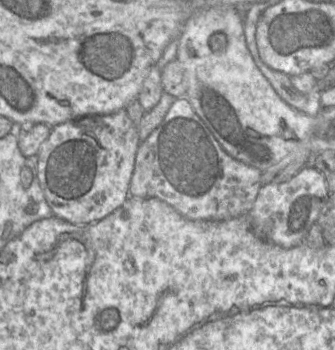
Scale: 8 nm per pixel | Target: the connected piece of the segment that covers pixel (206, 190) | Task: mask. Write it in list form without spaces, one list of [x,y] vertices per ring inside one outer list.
[[[185,96],[174,101],[161,124],[141,142],[129,198],[159,199],[188,220],[222,222],[248,216],[262,187],[262,173],[227,153]]]

